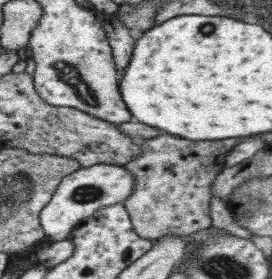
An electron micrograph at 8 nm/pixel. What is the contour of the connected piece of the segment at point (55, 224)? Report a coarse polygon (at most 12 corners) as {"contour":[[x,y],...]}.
{"contour":[[97,164],[64,176],[39,211],[44,240],[68,238],[99,208],[125,203],[133,175]]}

